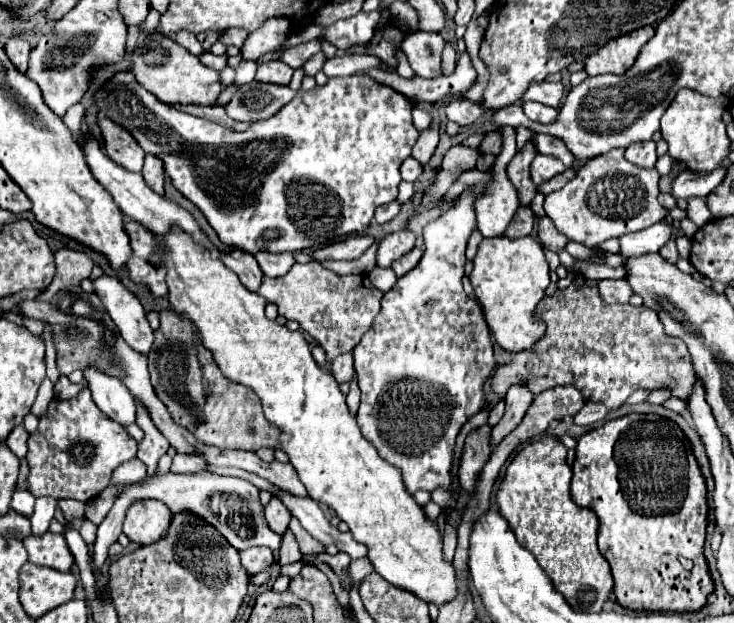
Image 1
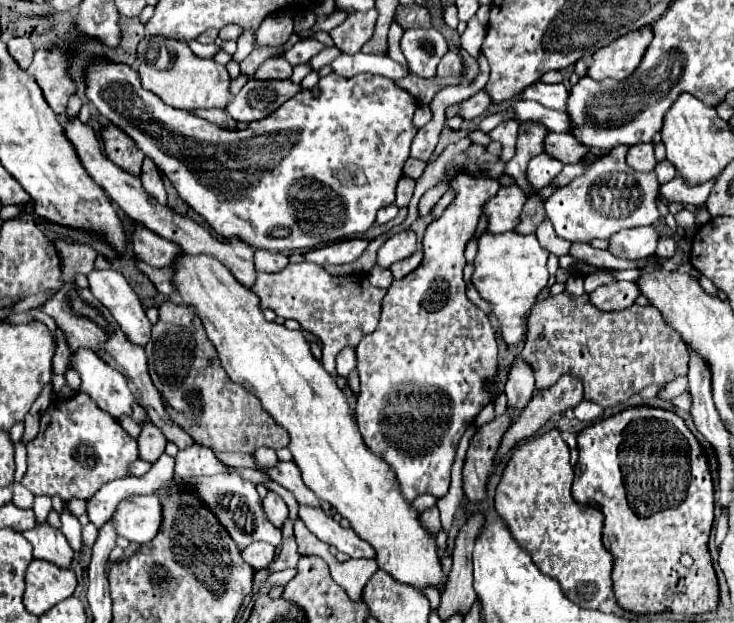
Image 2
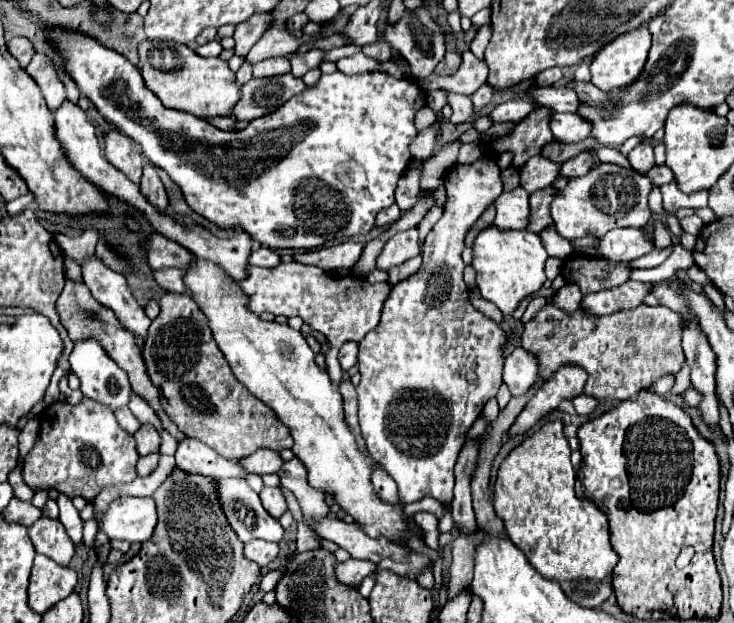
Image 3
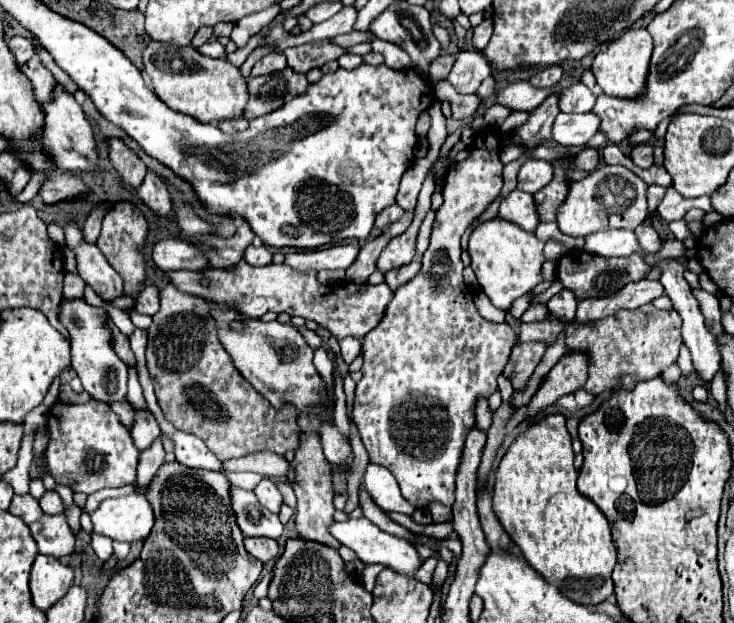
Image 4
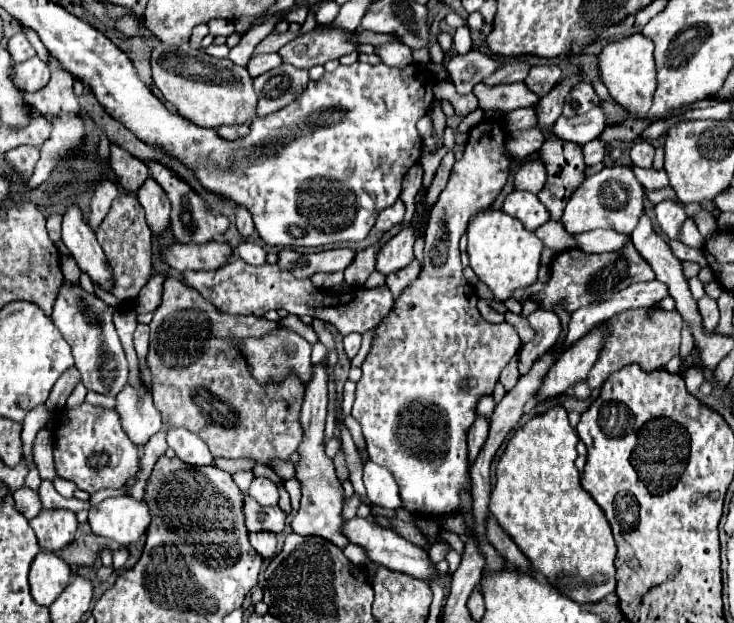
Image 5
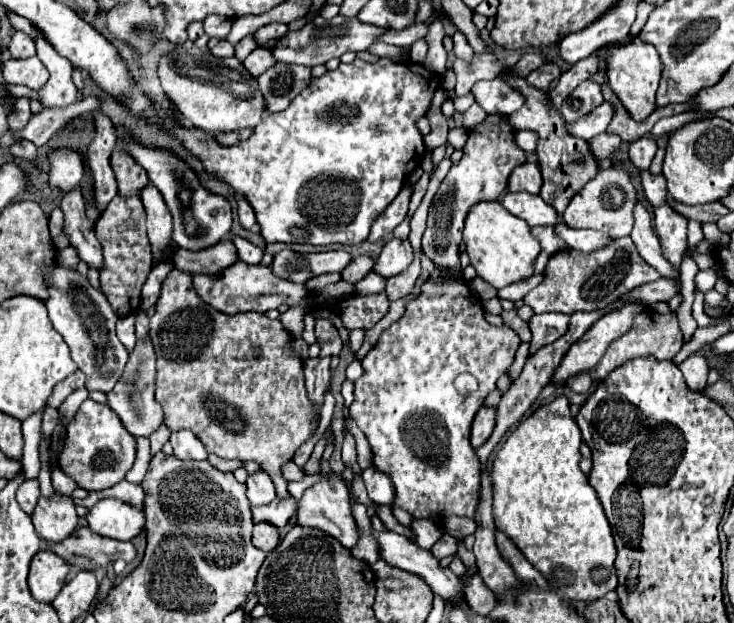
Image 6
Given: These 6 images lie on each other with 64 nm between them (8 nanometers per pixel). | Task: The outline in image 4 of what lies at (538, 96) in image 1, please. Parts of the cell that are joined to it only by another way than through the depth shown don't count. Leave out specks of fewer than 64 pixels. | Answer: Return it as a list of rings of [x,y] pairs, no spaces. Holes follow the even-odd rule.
[[[576,82],[562,90],[562,112],[590,112],[596,104],[596,96],[590,92],[590,88],[582,82]]]

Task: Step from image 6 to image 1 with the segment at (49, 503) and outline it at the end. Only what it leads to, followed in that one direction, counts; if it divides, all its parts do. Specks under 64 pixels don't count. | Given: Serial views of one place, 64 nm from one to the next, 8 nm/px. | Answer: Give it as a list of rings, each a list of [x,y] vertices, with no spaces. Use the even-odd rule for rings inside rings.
[[[50,530],[44,532],[42,536],[28,534],[24,538],[24,546],[30,554],[28,560],[34,564],[50,566],[60,572],[68,572],[70,566],[74,564],[74,556],[62,534],[54,534]]]

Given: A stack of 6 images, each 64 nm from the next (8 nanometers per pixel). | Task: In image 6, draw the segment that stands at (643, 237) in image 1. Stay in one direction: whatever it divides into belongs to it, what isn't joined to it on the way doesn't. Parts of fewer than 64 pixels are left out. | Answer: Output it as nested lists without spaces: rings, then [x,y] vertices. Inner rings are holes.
[[[564,222],[556,224],[554,232],[566,242],[568,248],[576,248],[576,250],[582,250],[582,252],[596,250],[596,248],[604,246],[606,242],[610,242],[610,236],[606,236],[606,234],[598,234],[596,230],[576,230],[576,228],[570,228]]]

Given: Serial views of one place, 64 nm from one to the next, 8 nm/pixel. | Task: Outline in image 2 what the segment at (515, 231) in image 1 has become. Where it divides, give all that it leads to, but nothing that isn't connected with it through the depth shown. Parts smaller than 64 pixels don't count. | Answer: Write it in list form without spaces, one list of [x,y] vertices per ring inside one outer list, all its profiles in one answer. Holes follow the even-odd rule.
[[[534,192],[528,202],[526,202],[526,210],[522,212],[522,226],[518,226],[518,234],[534,234],[536,228],[546,220],[546,212],[544,212],[544,198],[540,198],[538,192]]]

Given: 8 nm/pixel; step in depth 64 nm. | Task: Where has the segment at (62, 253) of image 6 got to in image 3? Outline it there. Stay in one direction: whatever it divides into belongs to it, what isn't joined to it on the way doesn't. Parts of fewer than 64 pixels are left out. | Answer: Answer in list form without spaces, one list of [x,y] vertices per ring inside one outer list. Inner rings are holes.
[[[65,280],[64,290],[62,290],[60,298],[58,298],[58,314],[60,314],[60,320],[62,320],[62,324],[64,324],[64,328],[68,330],[68,334],[70,334],[72,340],[98,338],[98,342],[102,342],[102,346],[104,346],[104,350],[110,354],[110,358],[114,358],[114,360],[118,362],[118,366],[122,366],[122,368],[128,372],[132,388],[134,388],[140,396],[144,396],[144,398],[150,402],[150,406],[160,414],[162,426],[164,426],[176,440],[182,438],[182,432],[180,432],[178,428],[174,428],[172,422],[162,414],[162,408],[160,408],[160,402],[158,402],[158,390],[156,390],[156,386],[152,386],[152,382],[150,382],[150,378],[148,378],[148,374],[146,374],[146,366],[144,366],[144,360],[142,360],[140,350],[138,350],[136,344],[134,344],[134,336],[132,336],[128,330],[122,330],[122,324],[120,324],[118,318],[112,314],[110,308],[100,306],[100,304],[92,298],[92,294],[90,294],[90,290],[86,290],[84,282]],[[90,308],[94,308],[94,310],[90,310]],[[82,312],[92,312],[94,316],[82,314]]]

